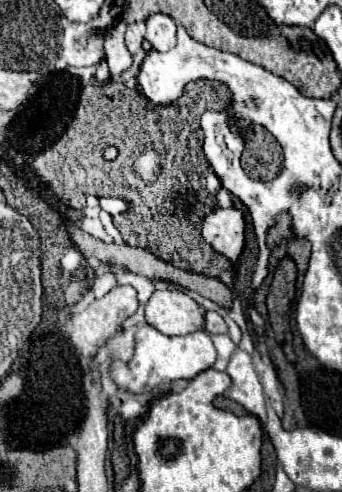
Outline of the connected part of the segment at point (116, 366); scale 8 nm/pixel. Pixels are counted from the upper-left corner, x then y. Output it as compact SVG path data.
M141 325L135 331L133 357L125 361L115 361L111 365L111 379L119 389L129 393L147 393L153 389L165 391L165 387L175 379L193 379L201 371L215 363L215 347L207 331L193 331L179 337L169 337L159 333L151 325Z

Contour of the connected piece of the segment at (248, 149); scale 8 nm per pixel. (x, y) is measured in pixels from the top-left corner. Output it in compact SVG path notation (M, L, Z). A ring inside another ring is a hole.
M260 125L253 126L243 137L245 148L241 165L246 174L262 181L277 177L282 168L283 153L276 139Z

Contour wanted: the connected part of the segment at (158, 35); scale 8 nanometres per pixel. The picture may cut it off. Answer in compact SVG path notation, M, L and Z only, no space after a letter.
M157 13L145 19L147 23L147 33L145 39L153 45L153 49L157 51L169 51L171 47L175 47L175 21L169 15Z

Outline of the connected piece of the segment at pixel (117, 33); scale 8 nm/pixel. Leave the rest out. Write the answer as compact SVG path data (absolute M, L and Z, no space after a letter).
M117 19L105 39L105 57L111 75L119 75L131 65L131 53L125 47L125 27L127 23L123 19Z

